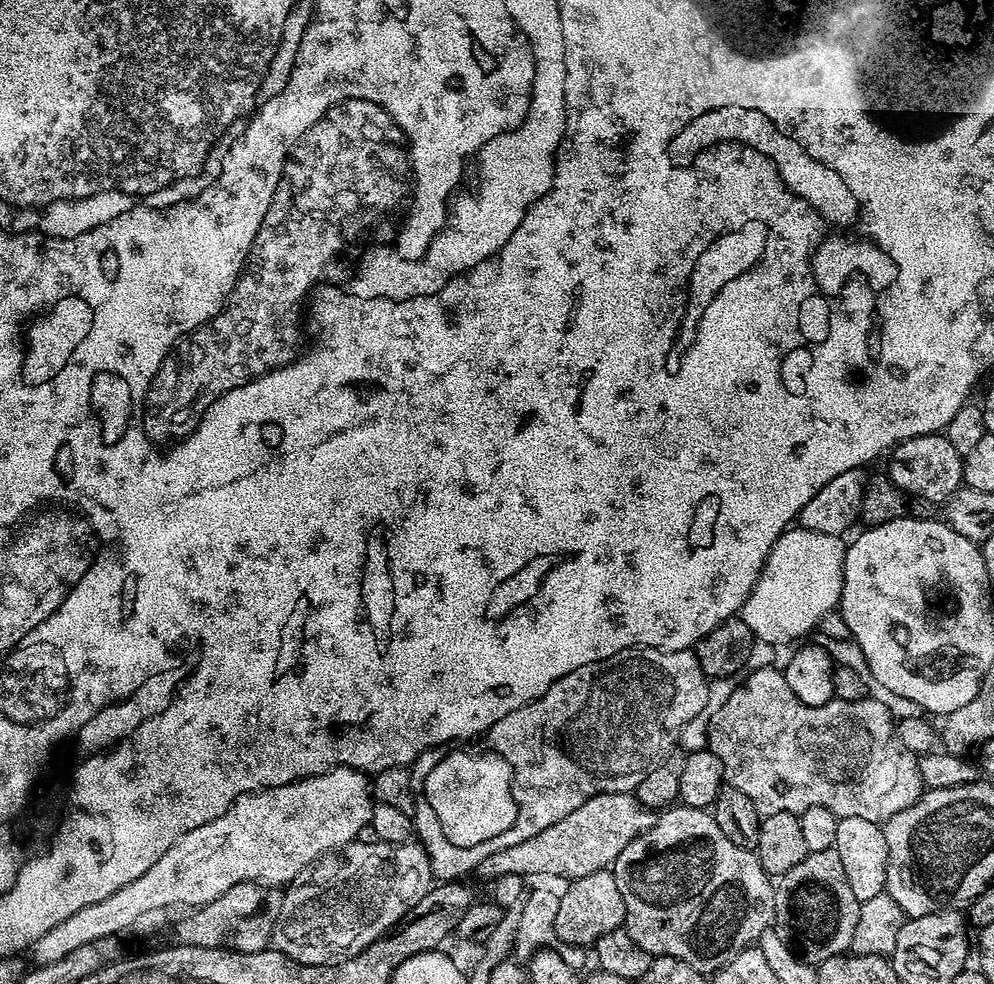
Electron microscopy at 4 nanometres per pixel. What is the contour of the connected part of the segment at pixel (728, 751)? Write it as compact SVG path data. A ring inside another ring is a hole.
M779 667L754 668L713 714L707 747L718 754L727 787L742 790L761 817L783 812L799 814L810 810L810 806L826 806L838 818L857 816L883 825L924 795L926 789L917 757L898 742L894 715L882 701L865 698L846 702L834 698L822 706L806 706L790 690Z

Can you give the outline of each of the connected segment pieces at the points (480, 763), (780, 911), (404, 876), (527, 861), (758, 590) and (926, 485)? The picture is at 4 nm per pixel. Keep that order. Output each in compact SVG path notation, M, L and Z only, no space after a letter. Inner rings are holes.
M458 746L458 754L453 754L451 750L443 753L422 785L422 796L438 816L443 839L455 845L460 852L486 846L486 842L494 840L490 836L506 828L514 816L514 806L508 796L508 770L504 762L494 756L470 758L464 754L464 746Z
M835 848L809 852L794 870L775 881L774 931L805 964L818 966L824 960L845 955L851 949L861 903L850 890L846 869Z
M357 838L334 852L325 852L292 879L280 897L271 947L303 964L331 964L346 956L357 956L383 932L390 931L414 905L422 902L434 884L430 858L423 845L419 842L388 844L385 840L371 843Z
M603 792L578 806L578 810L570 810L566 818L558 818L554 826L546 826L542 834L534 834L534 838L526 838L526 842L518 842L518 846L498 850L486 858L478 867L478 874L487 882L494 882L499 876L557 876L563 882L571 882L578 878L586 878L586 874L594 874L611 869L612 864L650 826L656 824L657 813L645 808L635 795L626 792Z
M799 526L789 527L774 542L770 554L764 563L752 593L746 598L742 619L750 626L753 637L764 644L788 644L791 640L799 641L808 631L815 629L827 612L835 609L840 603L844 585L844 550L846 544L841 537L830 534L814 534Z
M935 431L925 436L909 436L891 449L886 475L909 497L929 500L931 504L943 505L964 483L964 457L950 446L947 435Z

